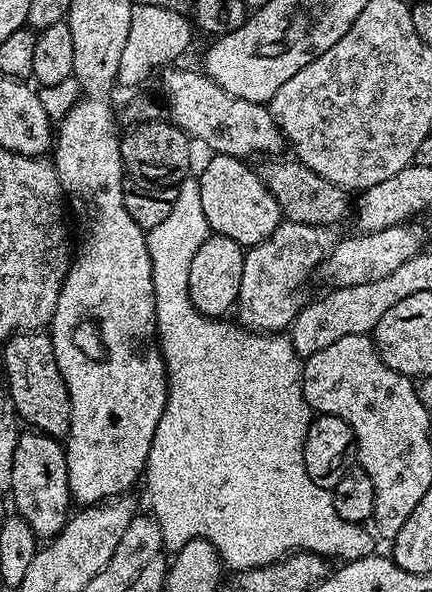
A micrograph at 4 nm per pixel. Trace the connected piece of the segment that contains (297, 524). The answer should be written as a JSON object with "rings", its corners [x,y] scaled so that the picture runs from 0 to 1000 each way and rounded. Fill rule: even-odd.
{"rings":[[[431,302],[407,314],[410,328],[400,353],[377,370],[377,377],[350,383],[336,395],[340,424],[350,431],[350,478],[359,478],[359,539],[363,541],[363,579],[382,608],[382,625],[391,630],[391,659],[377,701],[368,708],[368,721],[359,721],[359,742],[350,742],[350,762],[340,769],[331,821],[345,838],[345,860],[356,880],[373,890],[373,919],[384,929],[407,931],[444,914],[477,914],[498,924],[514,949],[539,965],[602,961],[609,954],[632,954],[650,943],[681,931],[741,934],[755,944],[782,941],[782,949],[829,948],[843,941],[861,941],[875,932],[877,914],[843,885],[815,887],[803,877],[785,877],[775,863],[771,834],[764,828],[720,816],[720,802],[711,802],[701,782],[701,755],[711,742],[711,728],[720,709],[720,693],[706,679],[697,652],[699,605],[683,593],[676,574],[650,559],[579,559],[530,539],[475,535],[442,512],[433,465],[442,438],[451,438],[451,424],[470,417],[470,410],[488,399],[479,377],[479,363],[470,363],[470,341],[461,336],[461,309],[454,302]]]}

